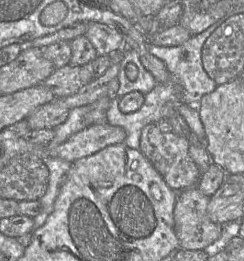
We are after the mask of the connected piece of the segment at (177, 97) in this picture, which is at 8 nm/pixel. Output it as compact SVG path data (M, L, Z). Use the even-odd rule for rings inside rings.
M228 17L221 18L205 31L198 35L191 36L188 41L180 46L155 46L148 43L148 53L163 61L171 75L171 81L167 84L160 84L155 80L154 76L142 65L140 55L136 51L131 49L125 49L123 51L120 56L120 68L117 77L119 86L116 90L116 97L113 98L107 111L107 120L109 124L122 127L125 130L126 138L124 143L128 147L135 150L140 149L142 129L147 124L157 123L160 120L163 120L159 109L165 102L172 101L176 104L187 104L190 107L197 107L204 95L213 92L217 88L218 84L209 77L203 68L201 55L206 39L227 18ZM128 64L134 64L138 69L138 76L135 80L130 80L126 74ZM133 91L138 91L144 95L144 103L139 110L125 114L118 107L117 97L121 97Z

